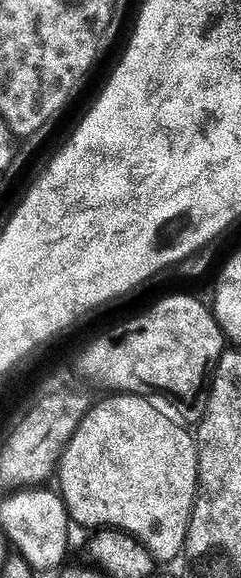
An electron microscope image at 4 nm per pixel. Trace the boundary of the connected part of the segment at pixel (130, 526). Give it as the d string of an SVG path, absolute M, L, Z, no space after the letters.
M110 395L107 401L97 402L92 415L83 416L78 429L62 452L56 470L57 488L69 514L69 519L75 526L82 526L89 531L118 530L131 535L151 554L155 562L174 561L183 556L186 548L186 536L190 530L190 517L194 513L194 502L198 499L198 447L195 438L186 429L181 429L170 417L165 417L145 396Z

